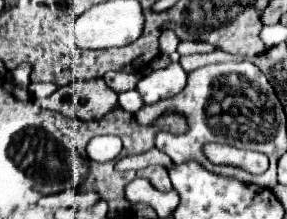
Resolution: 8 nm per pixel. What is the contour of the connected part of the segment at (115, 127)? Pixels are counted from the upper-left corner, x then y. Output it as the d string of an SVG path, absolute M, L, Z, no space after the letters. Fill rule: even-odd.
M114 112L108 114L118 114L118 120L104 120L104 132L102 134L118 134L124 142L124 148L120 156L130 156L130 154L144 154L154 148L154 138L160 130L170 130L164 122L168 116L162 116L156 124L142 126L134 120L130 112Z

